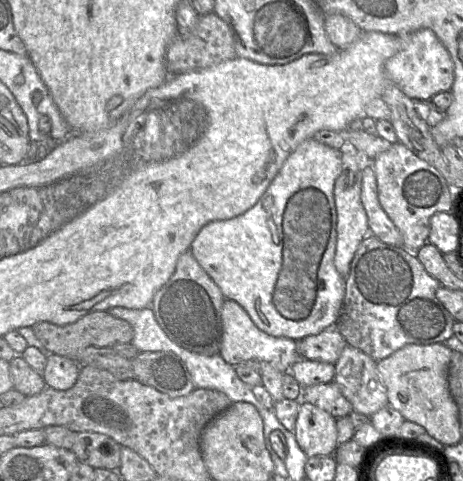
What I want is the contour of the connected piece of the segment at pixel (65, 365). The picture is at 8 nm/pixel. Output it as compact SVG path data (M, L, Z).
M47 353L47 362L43 378L47 387L56 390L68 390L74 386L80 373L80 365L73 359Z

